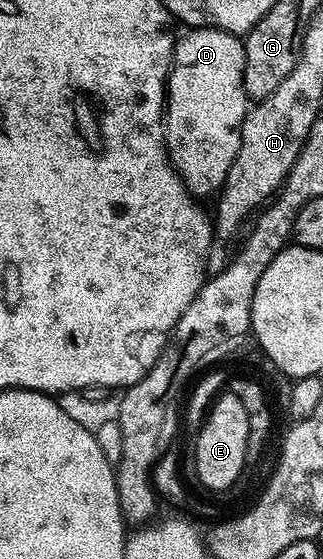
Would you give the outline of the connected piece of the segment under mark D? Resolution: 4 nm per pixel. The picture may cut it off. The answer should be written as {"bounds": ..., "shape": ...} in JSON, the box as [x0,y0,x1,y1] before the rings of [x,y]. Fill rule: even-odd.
{"bounds":[165,27,249,198],"shape":[[[195,27],[176,40],[171,71],[167,75],[165,140],[171,166],[192,198],[214,198],[223,188],[229,167],[233,167],[233,159],[237,159],[237,151],[241,147],[241,127],[249,108],[244,79],[245,47],[236,34],[227,33],[223,29]]]}

